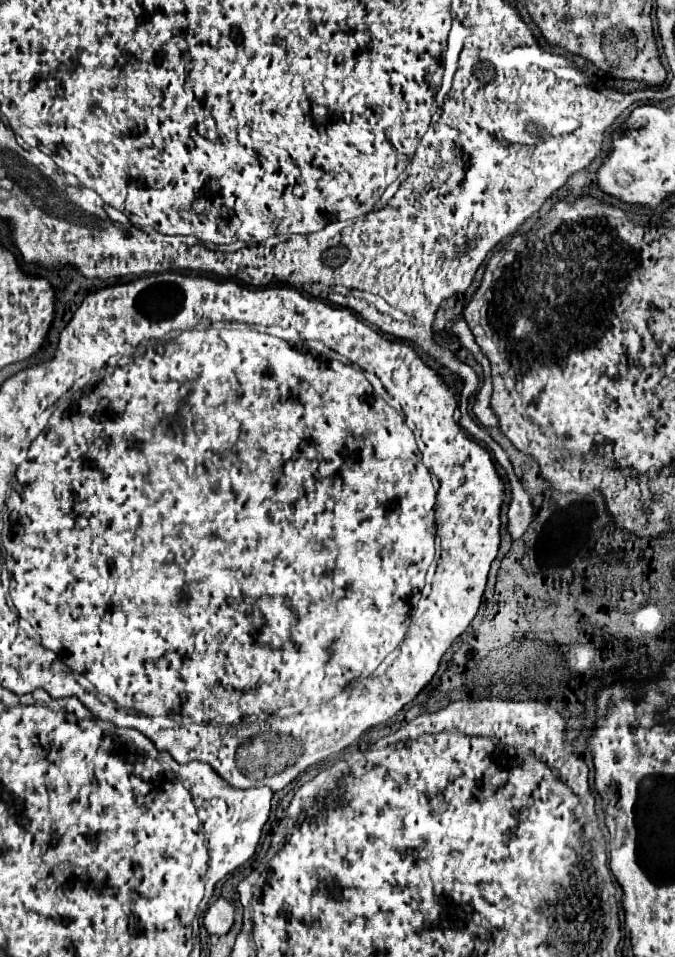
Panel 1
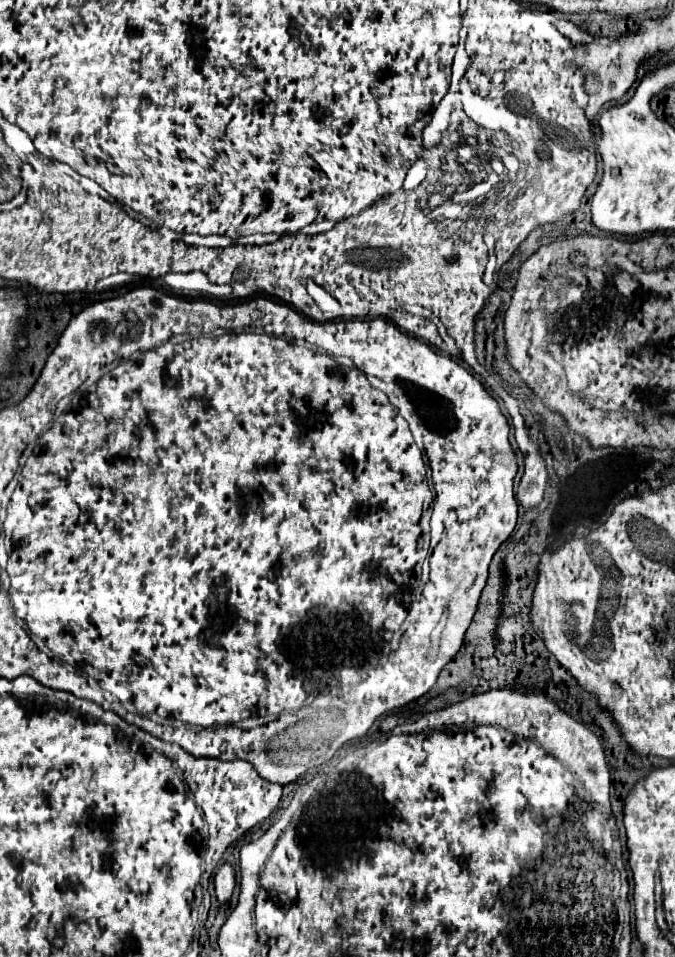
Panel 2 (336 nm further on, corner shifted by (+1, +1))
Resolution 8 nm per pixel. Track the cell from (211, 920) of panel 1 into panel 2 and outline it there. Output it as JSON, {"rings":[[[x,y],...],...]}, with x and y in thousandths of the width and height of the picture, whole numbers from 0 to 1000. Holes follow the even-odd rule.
{"rings":[[[330,903],[321,909],[316,926],[319,926],[321,943],[324,945],[336,945],[339,938],[342,938],[342,934],[345,934],[345,930],[348,930],[348,911],[345,911],[345,907],[339,903]]]}

